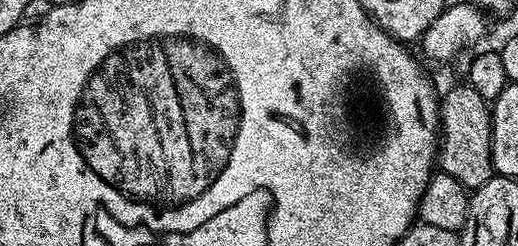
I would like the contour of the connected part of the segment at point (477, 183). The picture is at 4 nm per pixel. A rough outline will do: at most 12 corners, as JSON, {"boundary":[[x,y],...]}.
{"boundary":[[467,83],[438,104],[438,168],[466,190],[494,175],[489,101]]}

